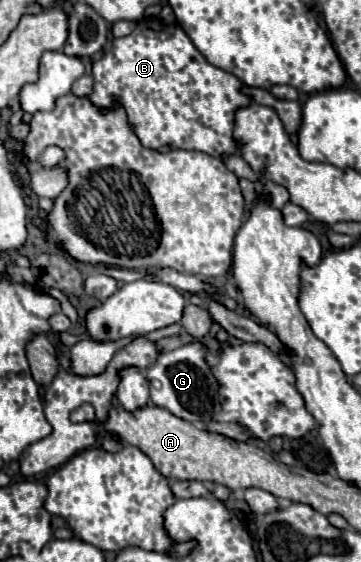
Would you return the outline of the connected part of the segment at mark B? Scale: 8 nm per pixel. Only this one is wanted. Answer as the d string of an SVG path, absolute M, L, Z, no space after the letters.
M144 18L136 24L134 32L116 38L112 48L104 52L92 66L94 76L94 90L90 94L90 100L102 108L108 110L114 106L114 100L120 98L122 106L126 108L128 120L134 126L134 132L138 134L140 142L146 148L184 148L184 150L200 150L210 156L220 158L222 154L234 154L236 142L232 138L232 126L234 126L234 110L240 106L248 106L252 100L240 92L242 82L230 74L224 72L212 64L206 62L206 58L194 48L190 38L184 34L184 30L174 24L168 26L160 22L158 18Z

